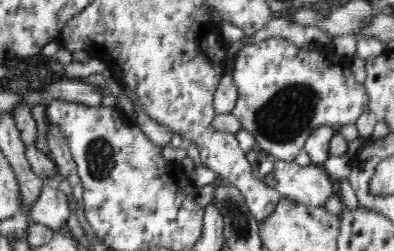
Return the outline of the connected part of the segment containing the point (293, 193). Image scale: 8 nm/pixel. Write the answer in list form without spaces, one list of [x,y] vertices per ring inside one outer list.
[[[253,147],[245,156],[251,163],[253,175],[265,184],[277,189],[282,198],[323,207],[327,199],[338,192],[336,181],[331,178],[323,166],[313,163],[308,166],[299,166],[295,161],[279,160],[256,147]]]

